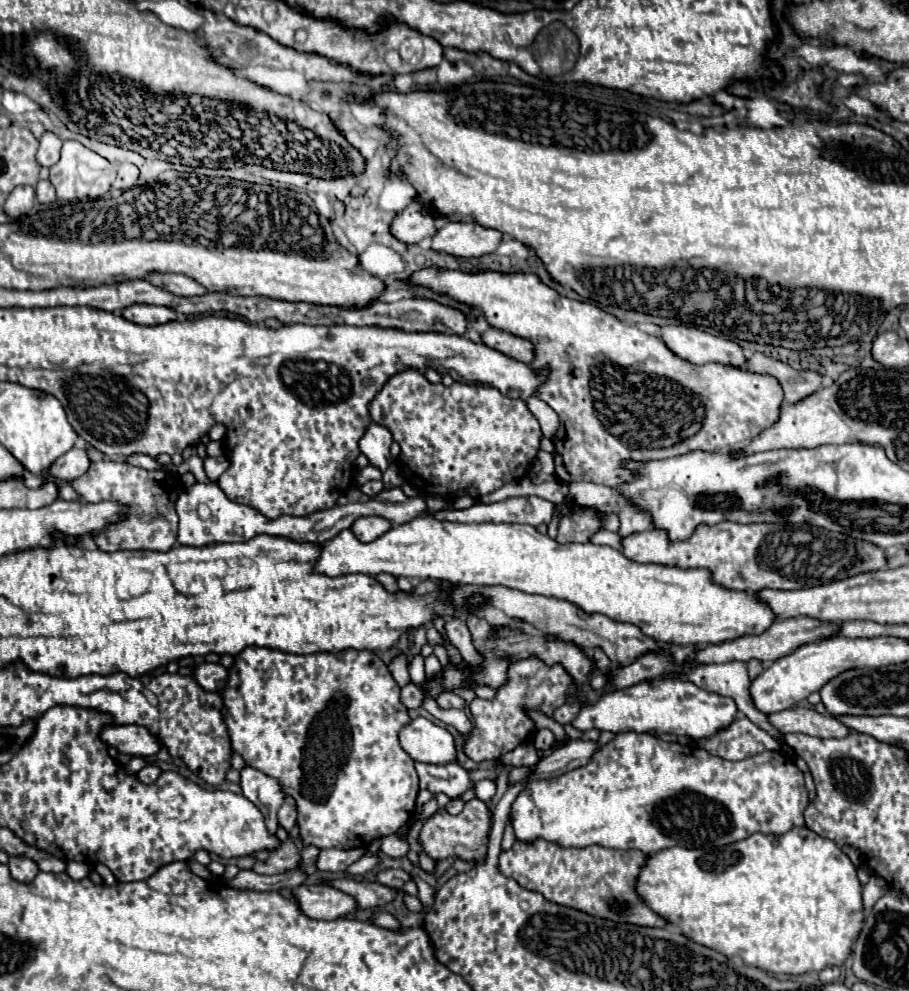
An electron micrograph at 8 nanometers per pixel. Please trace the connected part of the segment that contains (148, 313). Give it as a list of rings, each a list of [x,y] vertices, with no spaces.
[[[132,304],[122,310],[122,316],[134,324],[144,324],[144,326],[158,326],[178,320],[178,314],[172,308],[148,306],[148,304]]]

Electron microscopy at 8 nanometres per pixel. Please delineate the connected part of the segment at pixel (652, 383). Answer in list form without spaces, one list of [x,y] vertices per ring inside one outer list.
[[[430,266],[414,272],[408,278],[408,284],[420,284],[436,294],[446,294],[452,300],[478,310],[492,328],[532,342],[534,360],[530,366],[534,370],[550,366],[550,376],[538,388],[538,398],[560,416],[560,428],[554,436],[554,460],[556,476],[560,464],[564,464],[564,470],[568,472],[568,476],[558,476],[562,482],[582,480],[618,486],[632,478],[632,474],[620,466],[622,460],[664,460],[692,450],[742,448],[778,420],[784,392],[774,376],[724,364],[696,366],[686,362],[678,358],[662,338],[624,324],[596,304],[560,296],[536,274],[504,274],[496,270],[462,272]]]

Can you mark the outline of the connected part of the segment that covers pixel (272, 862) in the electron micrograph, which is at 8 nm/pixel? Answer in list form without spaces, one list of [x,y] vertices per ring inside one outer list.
[[[288,838],[282,842],[278,850],[274,850],[264,862],[254,864],[254,872],[258,874],[282,874],[282,872],[292,872],[294,868],[300,866],[300,854],[296,844]]]

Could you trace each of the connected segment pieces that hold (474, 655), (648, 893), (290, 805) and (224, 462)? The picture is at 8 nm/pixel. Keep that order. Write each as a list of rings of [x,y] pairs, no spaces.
[[[450,618],[450,620],[446,622],[446,634],[448,634],[450,642],[460,650],[460,654],[462,654],[462,658],[468,662],[470,670],[476,672],[484,658],[476,652],[474,644],[472,644],[472,638],[470,638],[470,632],[468,632],[468,628],[464,626],[464,622],[462,622],[460,618]]]
[[[794,826],[786,834],[774,836],[774,834],[752,834],[746,840],[716,848],[716,850],[686,850],[686,848],[668,848],[662,850],[646,860],[646,866],[642,868],[638,882],[636,882],[638,894],[644,898],[644,902],[660,916],[664,916],[670,924],[678,926],[684,936],[692,938],[694,942],[700,942],[702,946],[714,948],[722,952],[724,956],[740,956],[748,966],[756,966],[774,974],[804,974],[804,972],[820,972],[826,966],[842,966],[846,958],[852,952],[852,942],[860,934],[864,924],[864,904],[862,904],[862,884],[856,874],[856,866],[850,862],[850,858],[828,838],[818,836],[806,826]]]
[[[286,798],[286,800],[284,800],[284,806],[282,806],[280,812],[278,812],[278,822],[280,822],[280,826],[282,826],[284,830],[290,832],[290,830],[294,828],[294,824],[296,824],[296,818],[298,818],[296,804],[294,804],[292,798]]]
[[[224,454],[218,458],[206,458],[204,460],[204,472],[212,482],[216,482],[220,478],[220,474],[228,468],[228,464],[230,464],[230,460]]]

